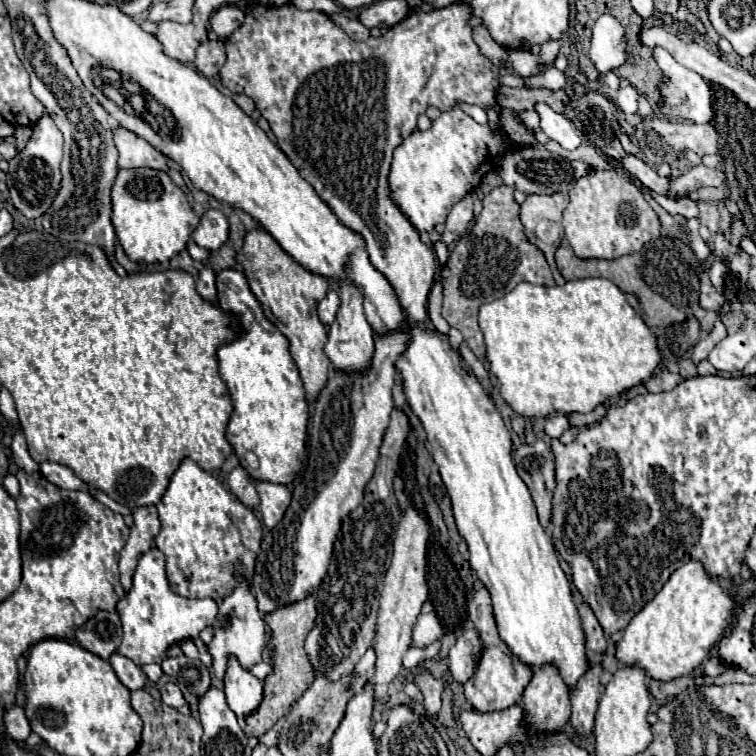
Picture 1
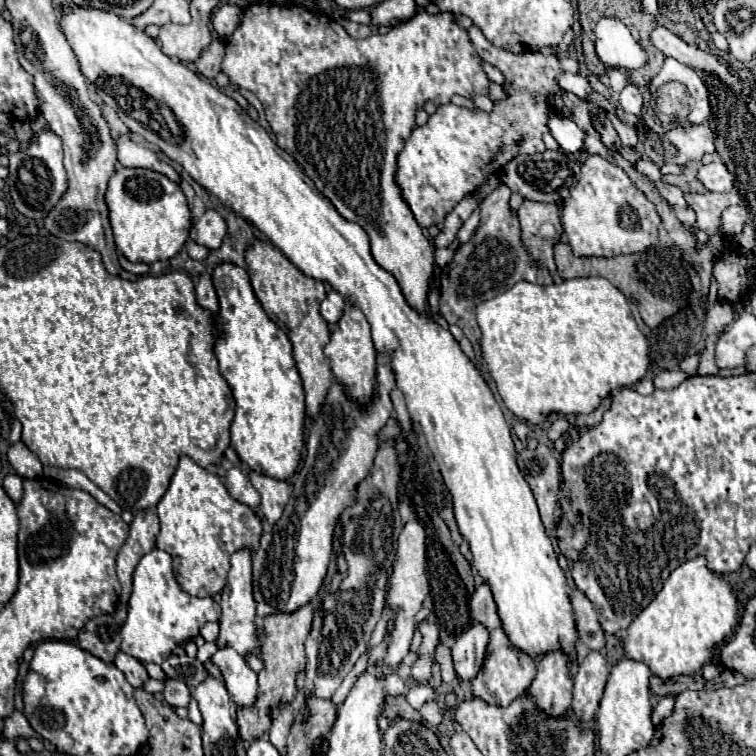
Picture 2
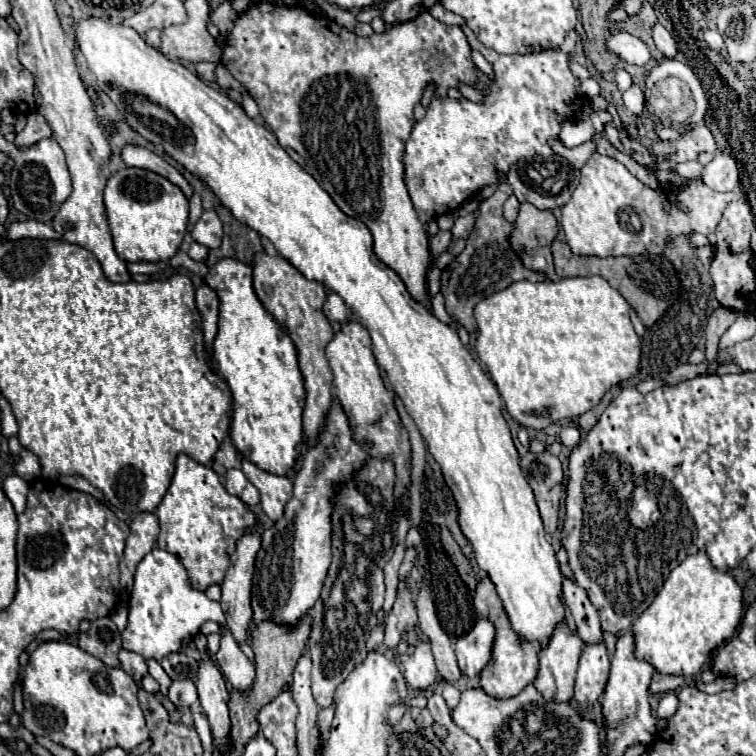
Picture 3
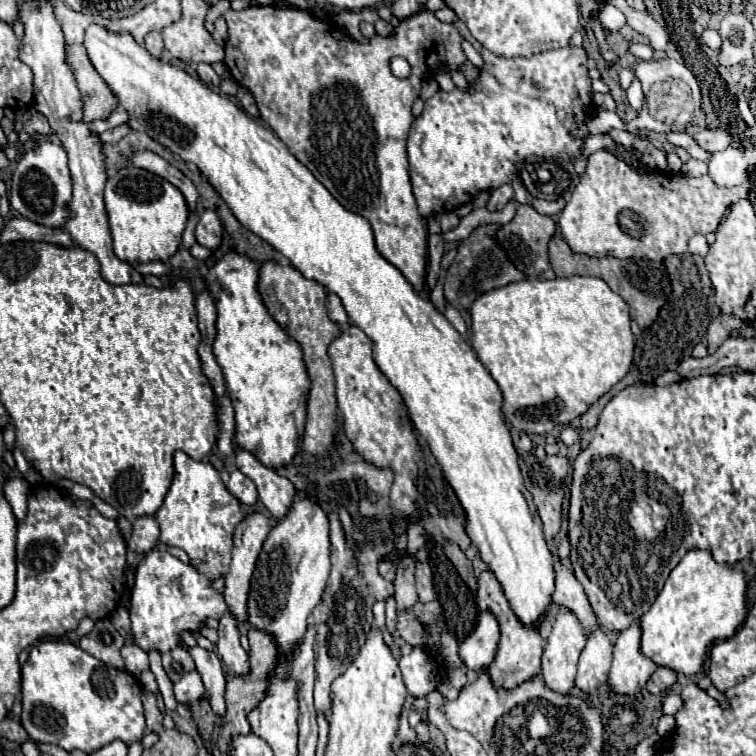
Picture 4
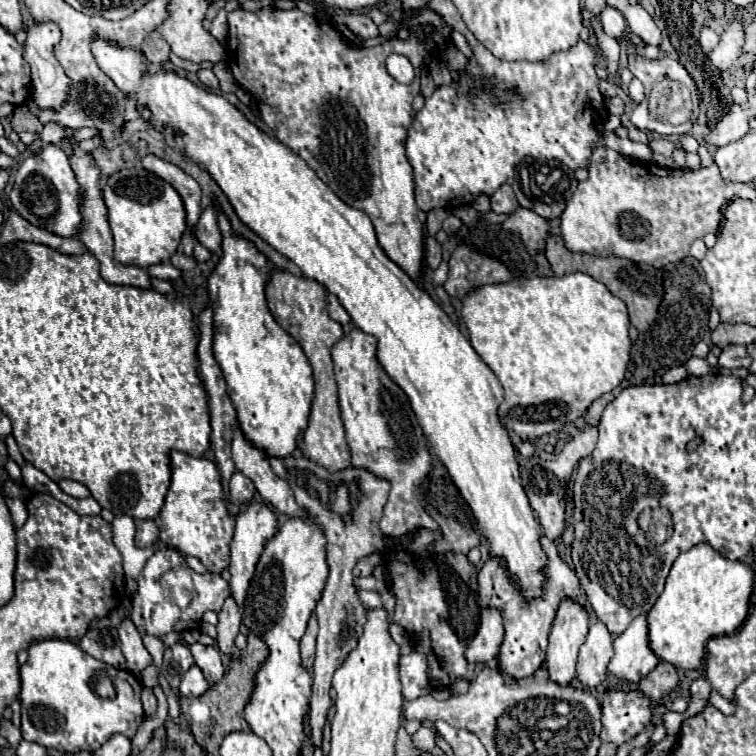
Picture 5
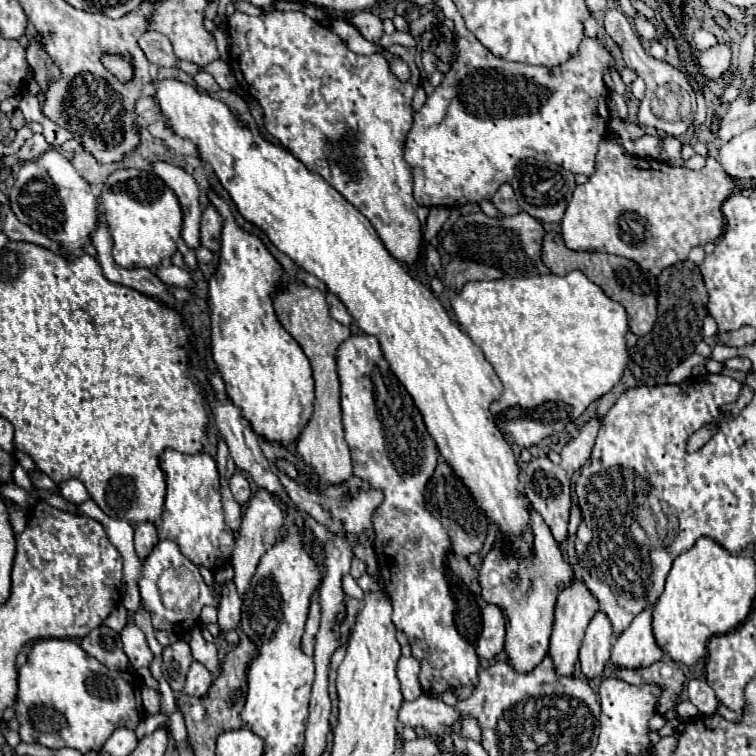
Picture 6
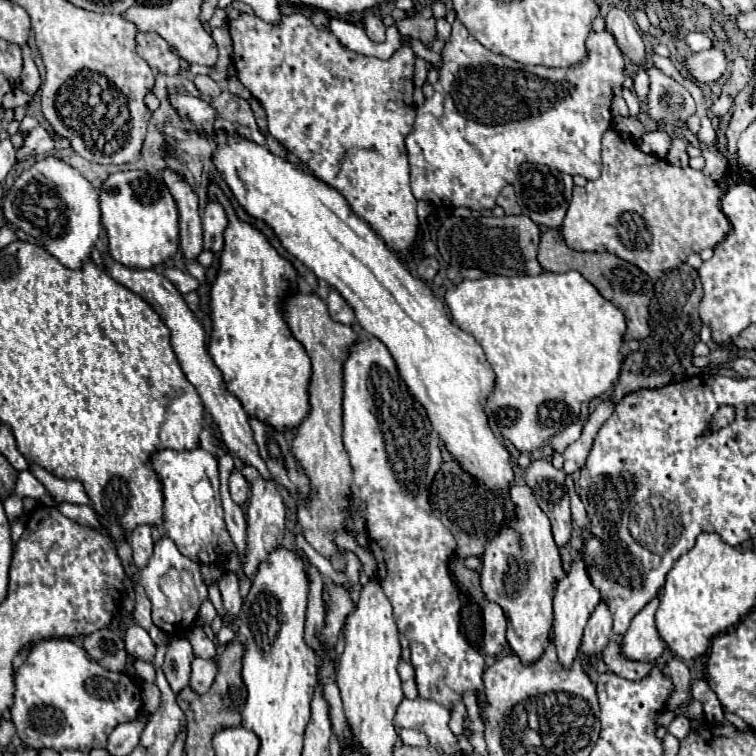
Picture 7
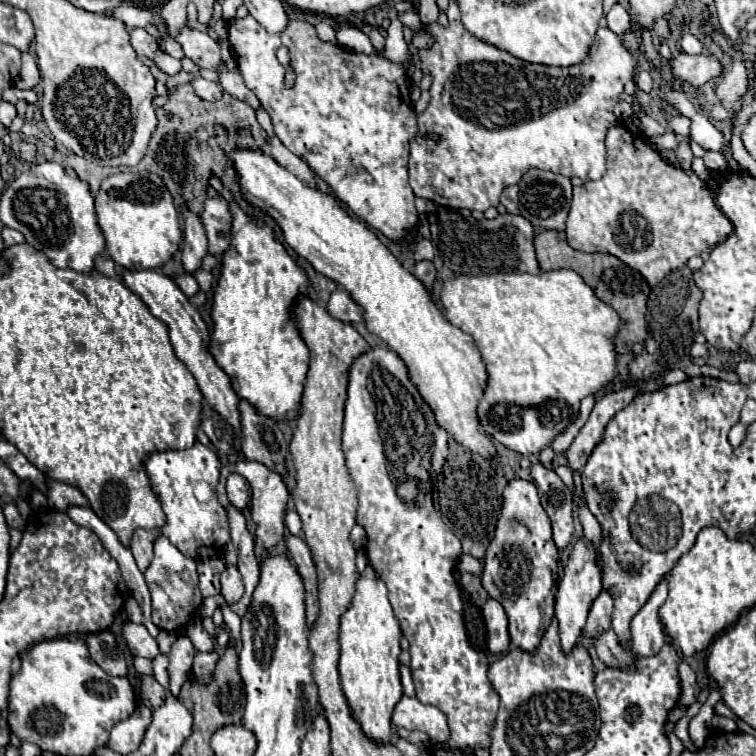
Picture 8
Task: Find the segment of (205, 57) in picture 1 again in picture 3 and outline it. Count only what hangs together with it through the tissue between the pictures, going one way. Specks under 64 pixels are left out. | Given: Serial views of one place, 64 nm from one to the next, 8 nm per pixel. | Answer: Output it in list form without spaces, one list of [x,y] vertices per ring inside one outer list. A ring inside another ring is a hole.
[[[198,62],[198,64],[196,64],[198,76],[200,76],[202,80],[206,80],[206,82],[216,82],[214,70],[216,70],[216,64],[212,64],[212,62]]]

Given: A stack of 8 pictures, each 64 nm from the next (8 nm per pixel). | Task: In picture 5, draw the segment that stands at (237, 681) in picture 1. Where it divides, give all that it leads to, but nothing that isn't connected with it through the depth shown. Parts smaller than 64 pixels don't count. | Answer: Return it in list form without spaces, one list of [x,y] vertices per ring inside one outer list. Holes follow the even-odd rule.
[[[228,596],[224,600],[224,606],[222,610],[218,612],[218,648],[222,652],[226,652],[228,656],[238,656],[240,650],[234,648],[234,638],[238,634],[238,628],[240,628],[240,622],[242,622],[242,614],[240,614],[240,608],[238,604],[234,602],[232,596]]]

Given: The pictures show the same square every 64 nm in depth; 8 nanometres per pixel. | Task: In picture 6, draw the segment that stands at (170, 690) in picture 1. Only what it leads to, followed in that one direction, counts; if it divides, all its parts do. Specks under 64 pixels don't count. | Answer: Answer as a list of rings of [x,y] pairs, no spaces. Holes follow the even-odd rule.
[[[194,660],[190,666],[190,672],[188,672],[188,678],[186,678],[184,692],[190,696],[204,696],[208,692],[210,684],[212,684],[212,672],[204,664]]]

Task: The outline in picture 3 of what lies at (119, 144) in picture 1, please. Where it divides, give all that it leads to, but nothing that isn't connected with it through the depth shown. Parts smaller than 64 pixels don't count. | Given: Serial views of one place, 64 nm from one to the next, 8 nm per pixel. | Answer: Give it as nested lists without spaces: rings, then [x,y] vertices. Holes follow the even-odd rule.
[[[126,146],[122,150],[122,160],[126,162],[126,166],[136,166],[136,168],[144,168],[144,170],[152,170],[164,178],[168,178],[172,184],[176,184],[186,198],[192,198],[192,186],[186,182],[186,178],[174,168],[170,166],[166,160],[162,160],[160,156],[156,156],[154,152],[150,152],[144,146]]]

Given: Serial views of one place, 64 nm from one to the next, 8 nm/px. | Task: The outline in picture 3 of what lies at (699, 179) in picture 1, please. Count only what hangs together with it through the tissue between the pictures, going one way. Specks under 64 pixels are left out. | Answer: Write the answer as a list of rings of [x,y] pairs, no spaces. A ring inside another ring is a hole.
[[[716,152],[714,160],[704,166],[702,180],[718,192],[728,192],[740,186],[740,168],[738,160],[726,152]]]

